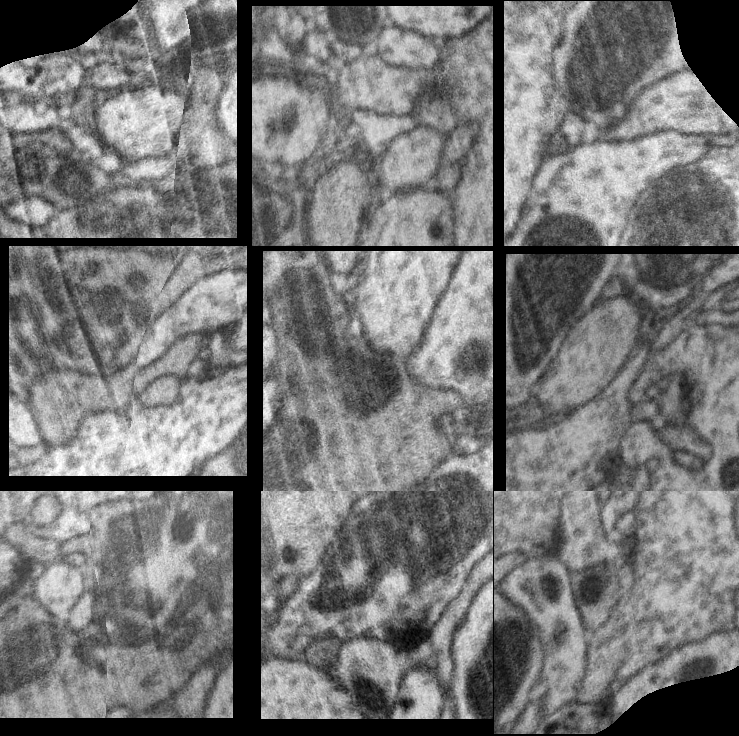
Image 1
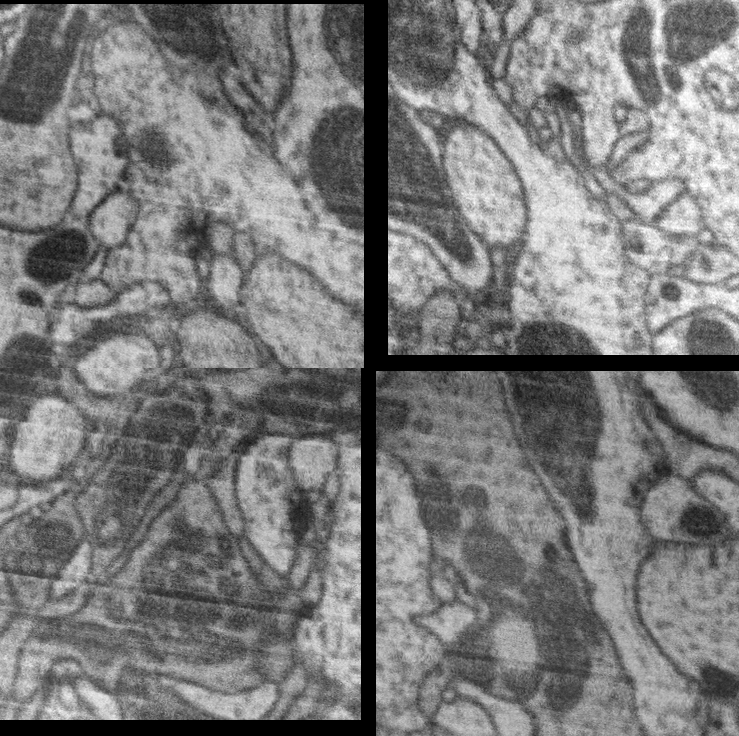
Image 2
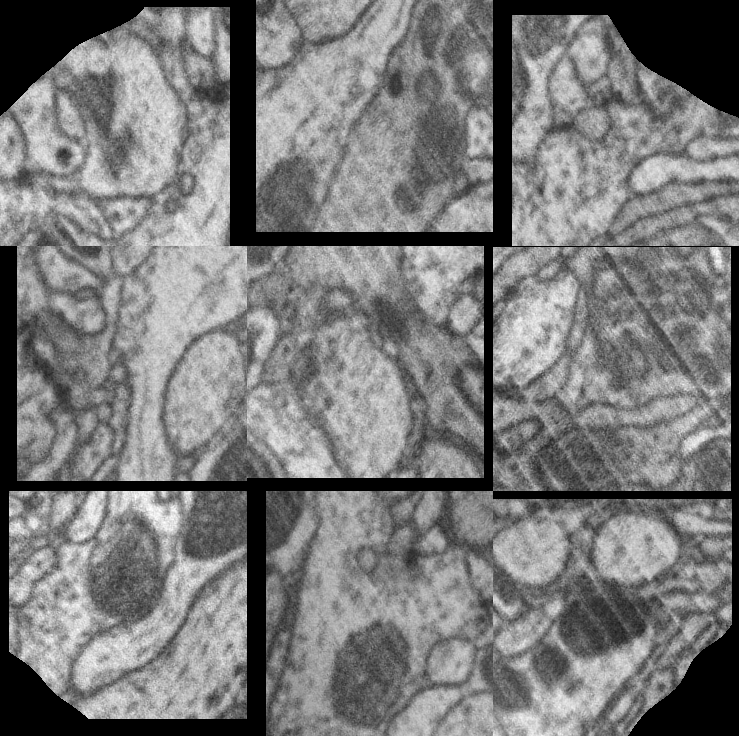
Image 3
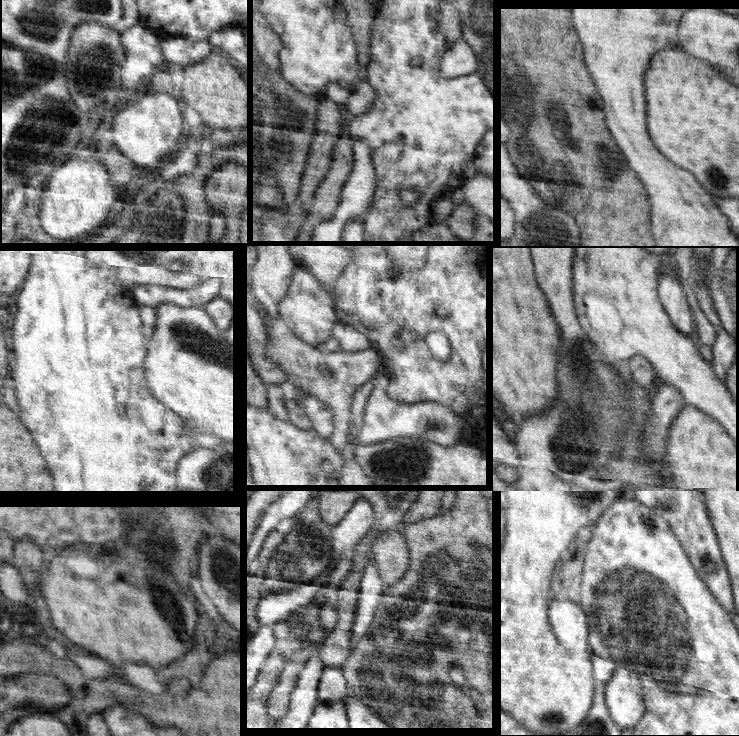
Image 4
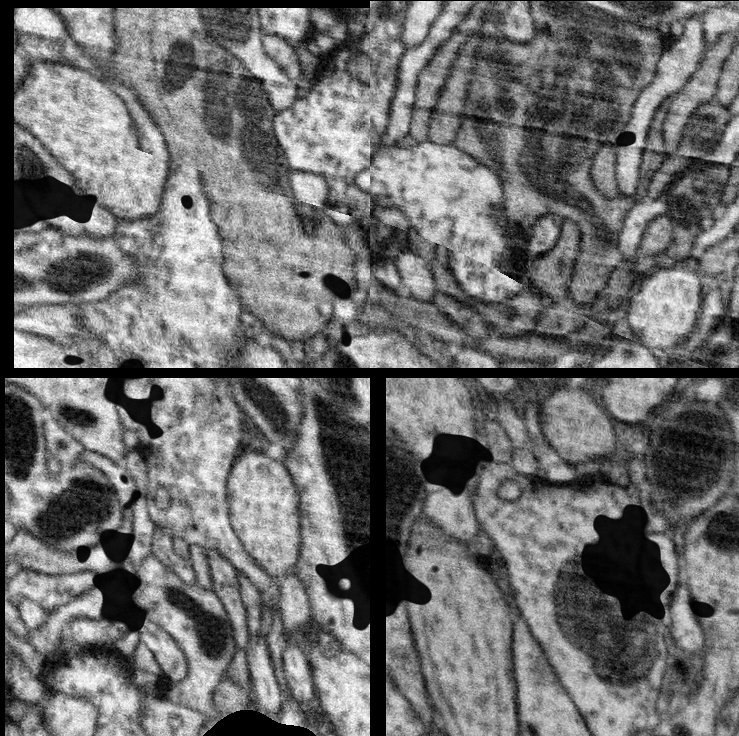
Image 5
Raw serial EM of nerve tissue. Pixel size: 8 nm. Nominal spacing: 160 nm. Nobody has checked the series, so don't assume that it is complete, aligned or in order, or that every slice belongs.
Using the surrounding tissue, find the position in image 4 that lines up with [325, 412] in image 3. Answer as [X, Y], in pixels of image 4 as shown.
[115, 568]

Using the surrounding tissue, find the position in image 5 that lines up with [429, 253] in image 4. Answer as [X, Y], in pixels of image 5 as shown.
[45, 720]

